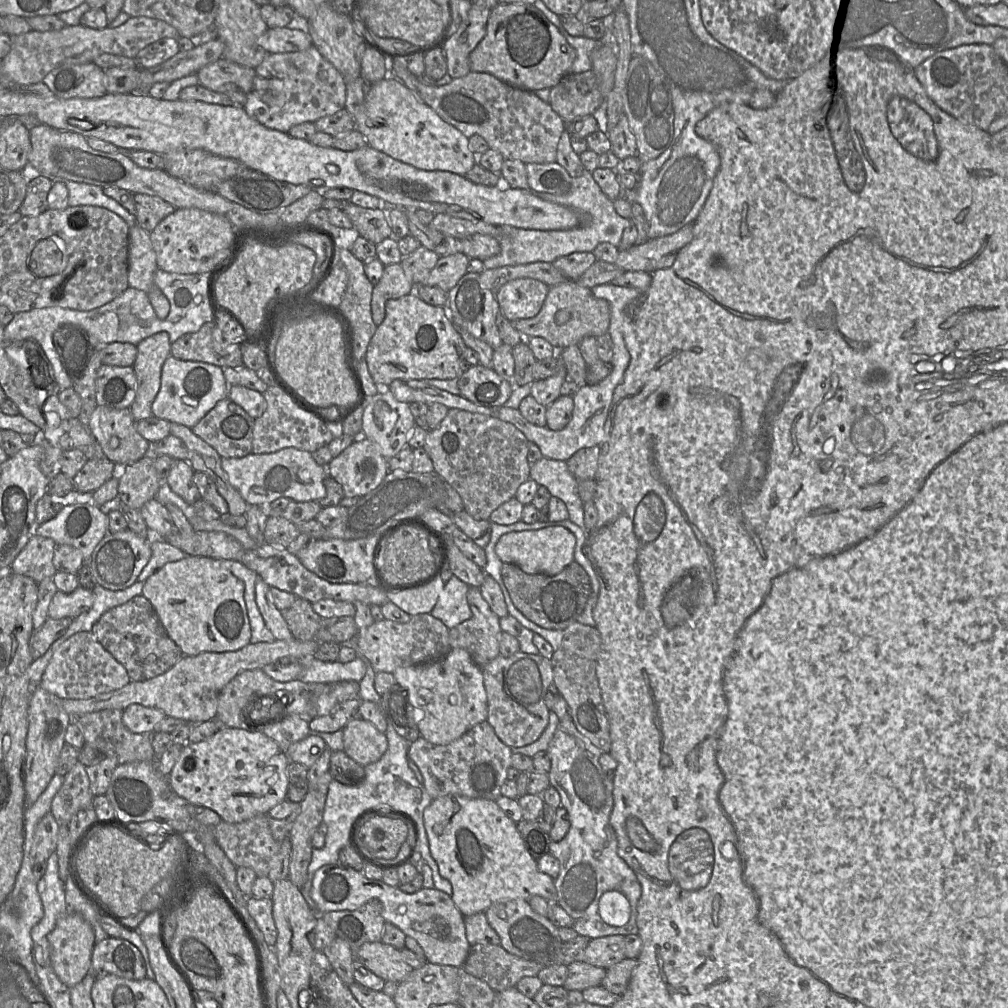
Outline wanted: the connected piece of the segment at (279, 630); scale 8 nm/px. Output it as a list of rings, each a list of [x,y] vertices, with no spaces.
[[[259,576],[255,585],[255,596],[265,625],[272,632],[275,639],[284,641],[294,639],[281,611],[273,602],[270,586]]]

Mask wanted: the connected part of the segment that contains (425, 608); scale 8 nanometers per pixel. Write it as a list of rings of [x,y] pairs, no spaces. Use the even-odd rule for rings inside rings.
[[[437,577],[431,583],[414,589],[408,589],[387,594],[388,600],[410,616],[430,613],[436,605],[439,595],[444,590],[442,577]]]

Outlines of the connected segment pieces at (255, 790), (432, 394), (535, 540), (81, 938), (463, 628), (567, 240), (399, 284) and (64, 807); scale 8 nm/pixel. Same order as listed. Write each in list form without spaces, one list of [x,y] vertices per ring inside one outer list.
[[[220,727],[216,733],[211,737],[198,742],[198,743],[186,743],[183,750],[177,759],[171,773],[168,776],[168,782],[171,789],[180,797],[184,798],[188,803],[193,806],[203,806],[216,812],[224,822],[235,824],[246,821],[257,815],[268,815],[271,808],[287,799],[288,791],[288,777],[287,767],[290,762],[289,757],[285,752],[281,750],[279,745],[271,738],[259,731],[250,732],[239,728],[232,727]]]
[[[394,380],[391,382],[391,384],[388,386],[389,391],[393,394],[393,396],[398,400],[399,402],[405,402],[405,403],[413,403],[413,402],[419,402],[424,403],[427,405],[433,404],[433,403],[440,403],[445,405],[448,409],[459,409],[468,411],[471,413],[477,413],[477,414],[483,414],[486,416],[494,416],[494,411],[492,409],[497,408],[488,408],[485,406],[479,406],[476,405],[466,398],[462,397],[461,395],[453,395],[445,390],[440,390],[436,387],[430,386],[427,384],[426,380]]]
[[[552,526],[540,530],[510,532],[498,540],[495,552],[506,564],[514,564],[527,574],[555,576],[574,561],[576,537],[568,529]]]
[[[65,912],[57,918],[54,929],[47,935],[50,945],[50,959],[54,972],[69,988],[87,975],[91,967],[92,951],[96,944],[91,924],[80,913]]]
[[[478,587],[467,591],[472,617],[449,629],[451,648],[463,648],[480,668],[500,655],[500,618],[490,609]]]
[[[584,169],[579,177],[572,178],[571,188],[564,195],[525,190],[532,195],[555,204],[568,207],[582,217],[580,226],[568,230],[534,230],[513,226],[500,226],[499,254],[483,260],[485,269],[514,266],[534,262],[550,262],[575,252],[593,252],[600,243],[607,242],[616,247],[620,245],[623,231],[631,224],[631,220],[621,217],[610,200],[595,182],[592,174]]]
[[[399,264],[384,267],[380,281],[373,287],[371,298],[371,314],[374,324],[378,327],[385,318],[385,304],[389,299],[398,299],[415,290]]]
[[[77,762],[64,776],[64,781],[52,800],[51,812],[59,826],[67,826],[80,810],[93,807],[94,795],[86,766]]]

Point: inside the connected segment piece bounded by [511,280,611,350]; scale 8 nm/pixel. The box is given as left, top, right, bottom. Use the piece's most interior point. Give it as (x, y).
(570, 312)

